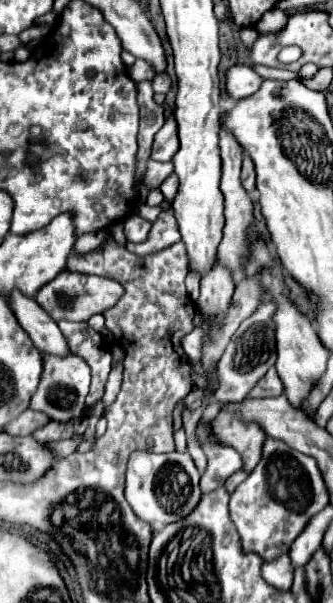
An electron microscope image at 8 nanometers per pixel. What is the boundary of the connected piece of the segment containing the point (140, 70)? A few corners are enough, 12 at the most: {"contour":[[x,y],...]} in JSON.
{"contour":[[135,60],[131,78],[153,80],[153,68],[145,60]]}

